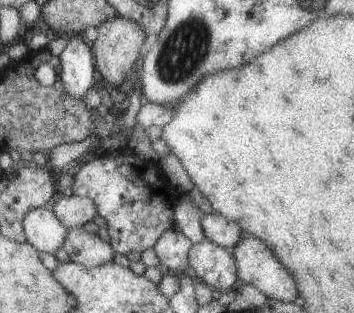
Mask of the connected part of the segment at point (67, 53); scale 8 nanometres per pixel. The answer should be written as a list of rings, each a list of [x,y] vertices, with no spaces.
[[[78,35],[67,38],[64,49],[60,52],[60,79],[68,95],[82,98],[85,91],[92,87],[94,60],[91,49]]]

